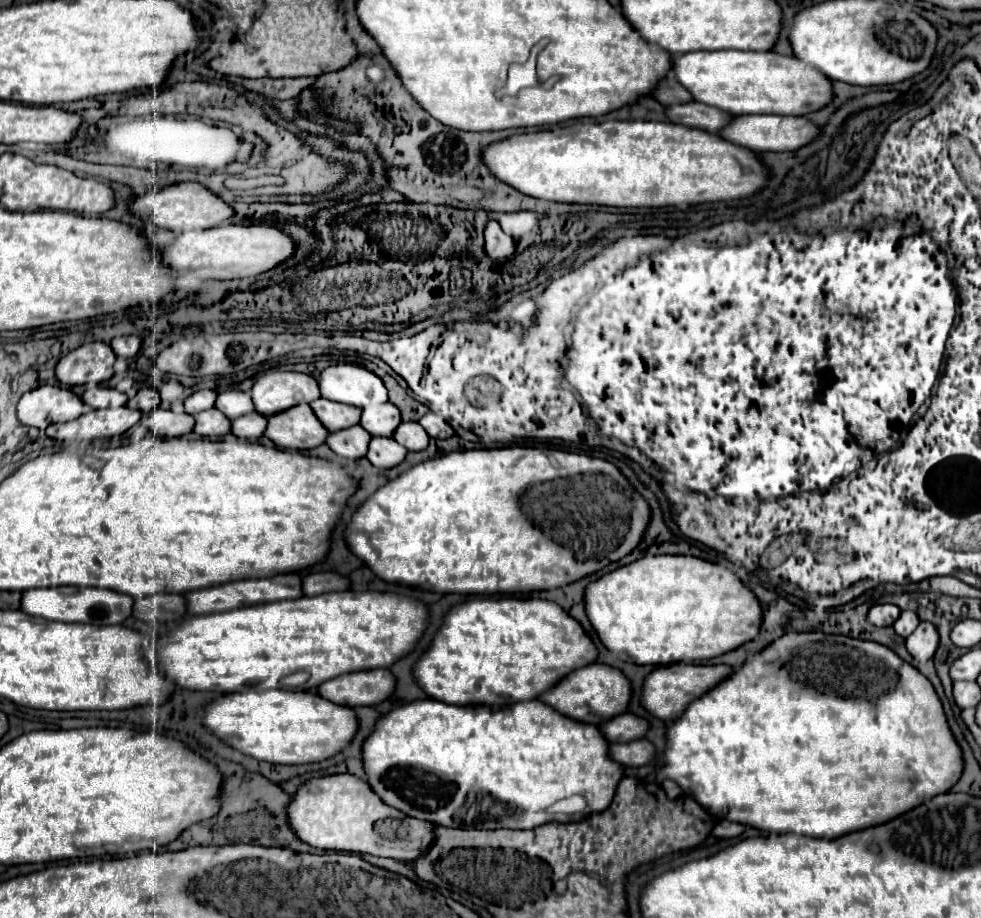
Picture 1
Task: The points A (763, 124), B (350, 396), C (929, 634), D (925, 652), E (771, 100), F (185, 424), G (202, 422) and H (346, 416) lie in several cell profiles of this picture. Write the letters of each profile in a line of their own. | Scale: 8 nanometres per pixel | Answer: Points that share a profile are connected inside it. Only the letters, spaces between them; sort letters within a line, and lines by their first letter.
A
B
C D
E
F
G
H

